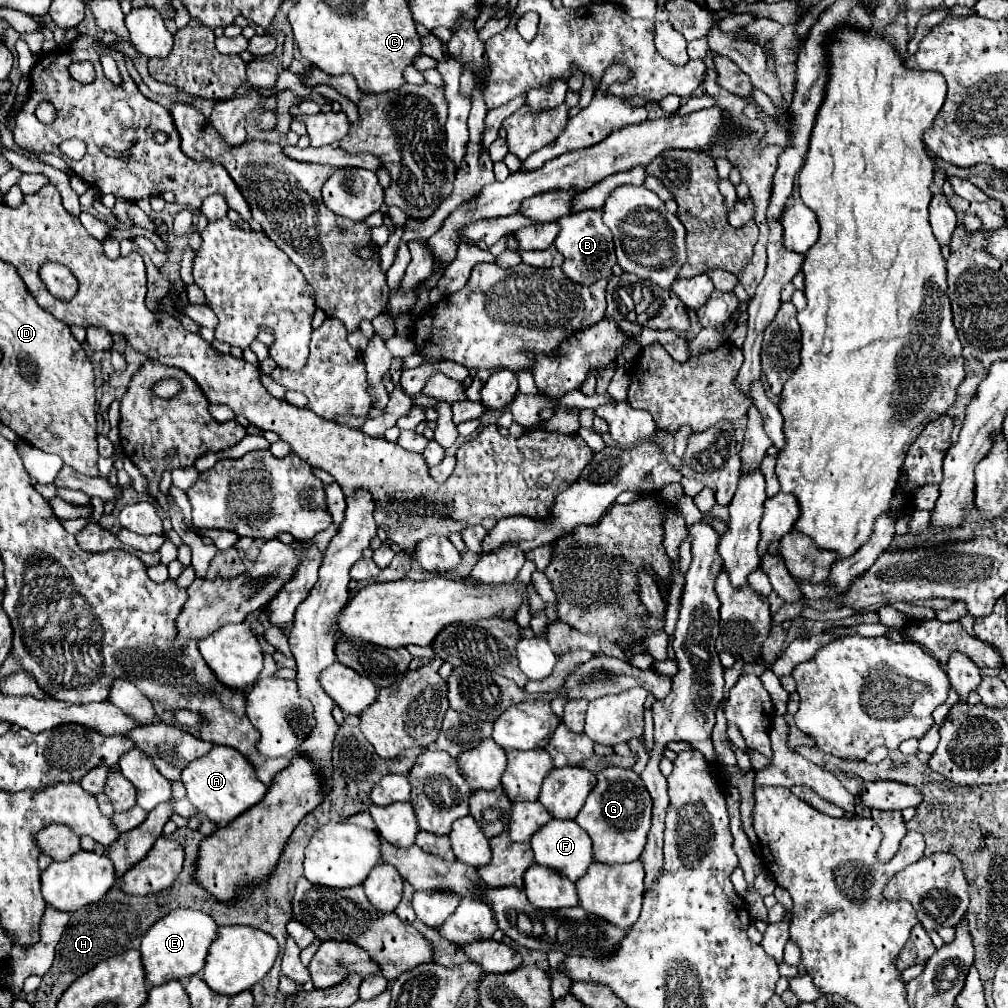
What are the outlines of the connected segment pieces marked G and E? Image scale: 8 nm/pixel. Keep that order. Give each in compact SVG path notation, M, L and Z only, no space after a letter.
M607 767L597 773L597 785L589 793L575 821L589 833L593 855L599 863L631 863L641 857L651 827L651 797L643 779L631 769Z
M175 909L169 911L167 917L159 919L159 923L151 925L147 935L141 941L141 959L145 967L145 975L149 985L161 985L171 979L185 979L199 973L205 965L207 951L211 943L217 939L217 925L211 915L195 909Z

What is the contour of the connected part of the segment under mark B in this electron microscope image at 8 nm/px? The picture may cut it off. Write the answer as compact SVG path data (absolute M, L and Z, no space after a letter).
M583 209L579 213L567 215L563 219L557 219L559 223L559 235L555 239L555 247L565 255L563 273L581 285L591 285L603 277L611 275L613 265L617 263L615 249L613 249L613 237L609 227L603 223L603 209Z

